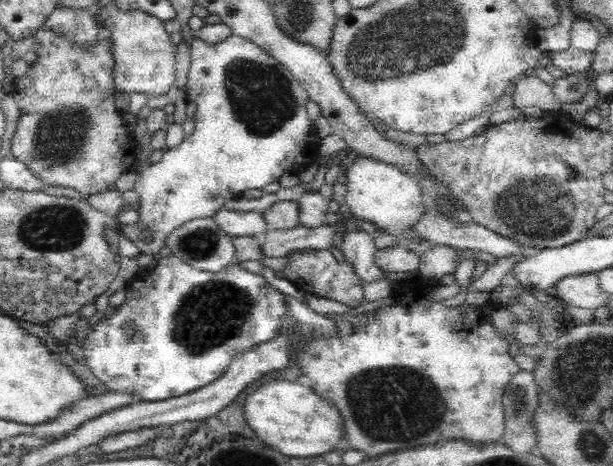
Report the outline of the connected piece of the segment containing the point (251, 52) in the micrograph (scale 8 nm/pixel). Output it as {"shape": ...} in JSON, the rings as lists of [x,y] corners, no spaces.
{"shape":[[[228,35],[223,42],[216,43],[196,37],[191,40],[189,48],[190,68],[183,88],[188,103],[195,103],[192,136],[183,139],[176,147],[164,150],[162,159],[156,164],[149,164],[140,170],[134,185],[139,220],[153,230],[154,238],[147,243],[139,237],[137,225],[121,225],[120,234],[129,239],[140,254],[157,256],[166,246],[166,238],[186,222],[209,218],[215,210],[223,207],[225,200],[233,200],[249,188],[262,189],[266,184],[278,182],[283,172],[300,172],[318,156],[317,147],[321,138],[305,110],[307,92],[286,66],[280,65],[250,39],[239,35]]]}

